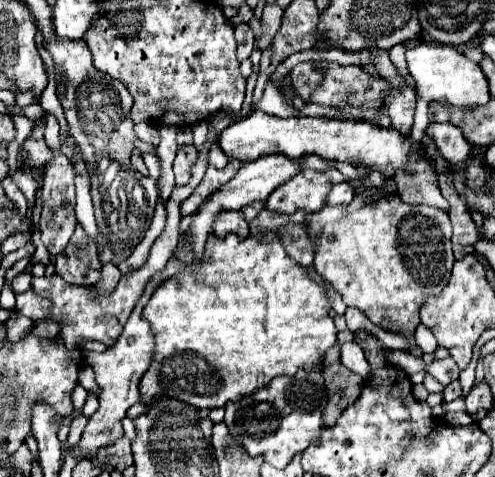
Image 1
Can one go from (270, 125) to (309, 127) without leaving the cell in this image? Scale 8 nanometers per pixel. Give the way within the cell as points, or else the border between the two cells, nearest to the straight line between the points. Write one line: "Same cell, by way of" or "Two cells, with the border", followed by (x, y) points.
Same cell, by way of (287, 136)

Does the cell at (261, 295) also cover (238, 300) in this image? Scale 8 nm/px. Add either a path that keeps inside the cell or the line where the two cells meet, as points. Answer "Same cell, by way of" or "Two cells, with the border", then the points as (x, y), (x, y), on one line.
Same cell, by way of (250, 295)

